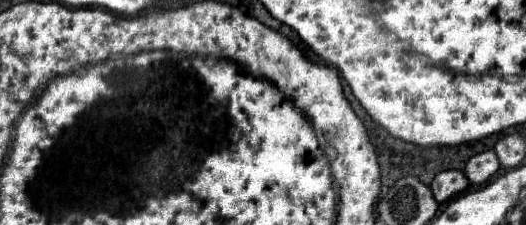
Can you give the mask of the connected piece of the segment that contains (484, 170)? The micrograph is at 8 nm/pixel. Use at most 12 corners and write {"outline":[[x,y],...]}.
{"outline":[[496,153],[470,157],[464,175],[472,185],[486,183],[500,169]]}

